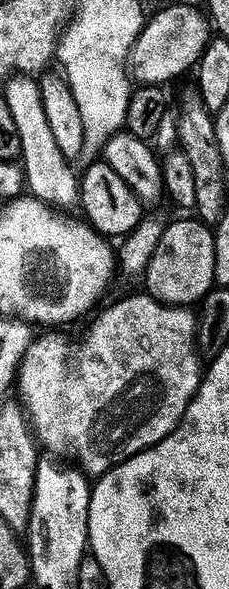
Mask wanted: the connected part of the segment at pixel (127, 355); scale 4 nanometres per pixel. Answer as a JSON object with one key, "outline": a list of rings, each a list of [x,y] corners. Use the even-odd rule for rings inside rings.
{"outline":[[[145,292],[139,294],[139,298],[126,298],[123,302],[118,302],[115,306],[106,309],[99,316],[98,320],[89,330],[80,348],[80,357],[75,362],[72,360],[72,350],[68,343],[61,342],[58,338],[39,337],[27,352],[22,361],[21,369],[16,376],[16,386],[17,389],[22,389],[23,399],[21,398],[21,401],[28,411],[35,439],[39,442],[39,445],[54,456],[62,456],[58,454],[66,453],[76,456],[79,462],[77,462],[77,465],[81,468],[82,472],[92,478],[102,477],[110,470],[114,470],[120,463],[134,458],[142,451],[158,446],[169,435],[174,434],[178,427],[181,426],[183,419],[186,418],[187,408],[194,402],[194,397],[198,395],[198,390],[202,387],[204,358],[199,353],[198,346],[199,315],[190,308],[166,306],[163,302],[157,302],[155,298],[151,298]],[[166,410],[182,410],[184,414],[178,414],[178,418],[170,418],[170,414],[166,414]]]}

